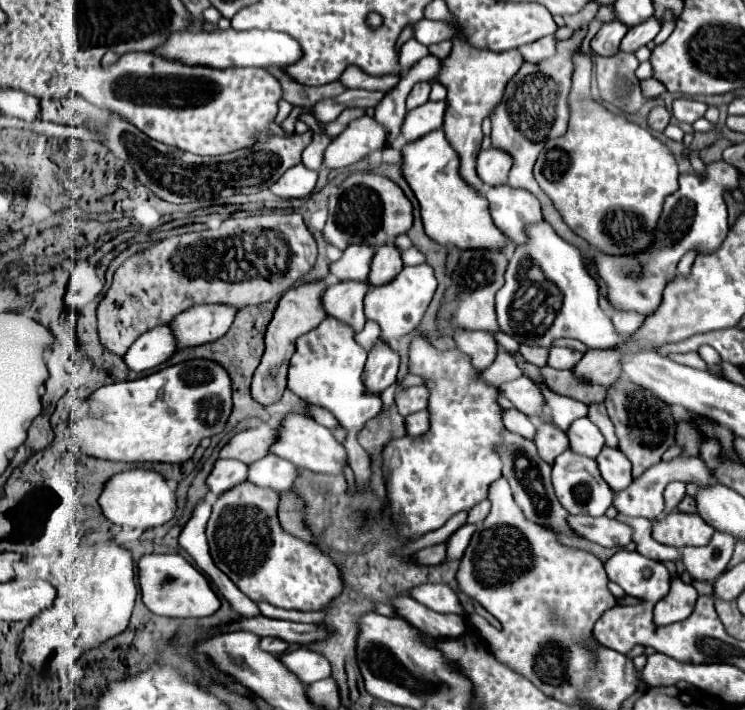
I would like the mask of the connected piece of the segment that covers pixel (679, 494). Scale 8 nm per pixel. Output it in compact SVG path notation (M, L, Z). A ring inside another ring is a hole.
M683 482L669 483L663 493L665 500L665 515L677 509L677 505L686 494L686 485Z

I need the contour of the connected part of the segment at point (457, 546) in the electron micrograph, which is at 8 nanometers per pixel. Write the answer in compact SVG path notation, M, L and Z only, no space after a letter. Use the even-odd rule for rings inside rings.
M465 524L463 528L459 528L459 530L449 538L449 542L447 542L447 556L445 556L443 562L461 560L465 548L467 548L471 536L473 536L473 532L475 532L475 526L471 526L471 524Z

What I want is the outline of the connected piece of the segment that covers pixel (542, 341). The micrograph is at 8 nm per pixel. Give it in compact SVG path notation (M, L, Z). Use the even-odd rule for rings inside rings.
M545 220L531 226L529 244L515 248L505 272L505 286L495 294L495 310L499 328L505 334L511 334L519 344L551 348L557 338L575 338L593 350L613 350L631 340L627 334L619 334L611 318L601 310L597 282L585 270L577 248L563 242ZM523 258L527 258L531 266L537 266L551 284L525 288L525 292L521 292L519 268L523 266Z

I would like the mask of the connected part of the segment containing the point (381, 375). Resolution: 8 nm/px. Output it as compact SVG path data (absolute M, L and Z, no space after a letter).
M379 338L369 350L369 358L363 372L367 388L383 392L387 386L395 382L397 370L399 370L399 354Z

